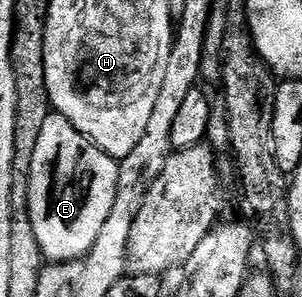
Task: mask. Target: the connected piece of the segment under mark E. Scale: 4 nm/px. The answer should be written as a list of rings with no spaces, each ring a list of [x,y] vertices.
[[[52,112],[41,127],[32,171],[28,181],[28,211],[33,235],[51,263],[75,263],[86,257],[97,243],[97,235],[117,195],[119,161],[103,153],[57,112]]]

